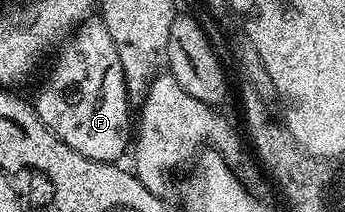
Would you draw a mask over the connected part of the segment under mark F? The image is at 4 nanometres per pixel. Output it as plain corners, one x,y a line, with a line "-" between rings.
91,16
75,26
54,58
55,63
52,64
39,95
33,98
41,124
45,124
45,128
52,130
62,142
69,144
73,152
81,152
81,156
89,160
118,163
119,157
126,150
128,153
133,142
133,103
127,99
125,72
121,72
117,44
113,44
113,36
109,36
109,28
105,28
102,17

